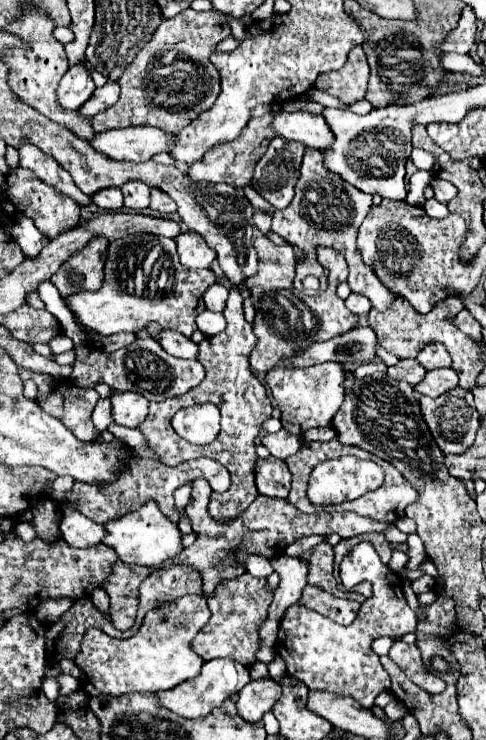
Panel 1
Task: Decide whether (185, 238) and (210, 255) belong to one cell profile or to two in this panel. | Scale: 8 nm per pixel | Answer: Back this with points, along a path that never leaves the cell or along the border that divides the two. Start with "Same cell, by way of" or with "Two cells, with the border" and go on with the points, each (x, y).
Same cell, by way of (198, 253)

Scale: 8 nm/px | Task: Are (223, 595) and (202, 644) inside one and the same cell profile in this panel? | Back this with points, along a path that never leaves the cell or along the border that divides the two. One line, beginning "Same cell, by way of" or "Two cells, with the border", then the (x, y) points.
Same cell, by way of (221, 617), (212, 625), (212, 638)

